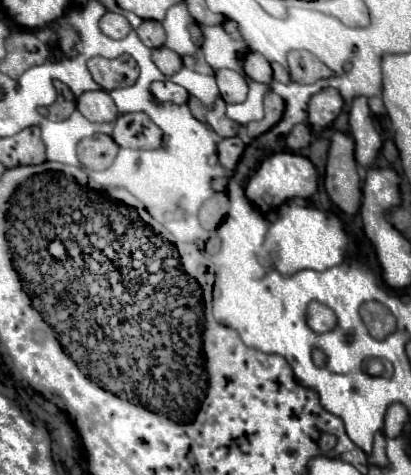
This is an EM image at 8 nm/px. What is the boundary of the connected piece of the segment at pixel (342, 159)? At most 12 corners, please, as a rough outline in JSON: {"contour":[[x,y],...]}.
{"contour":[[334,133],[324,187],[346,215],[360,209],[354,141]]}

